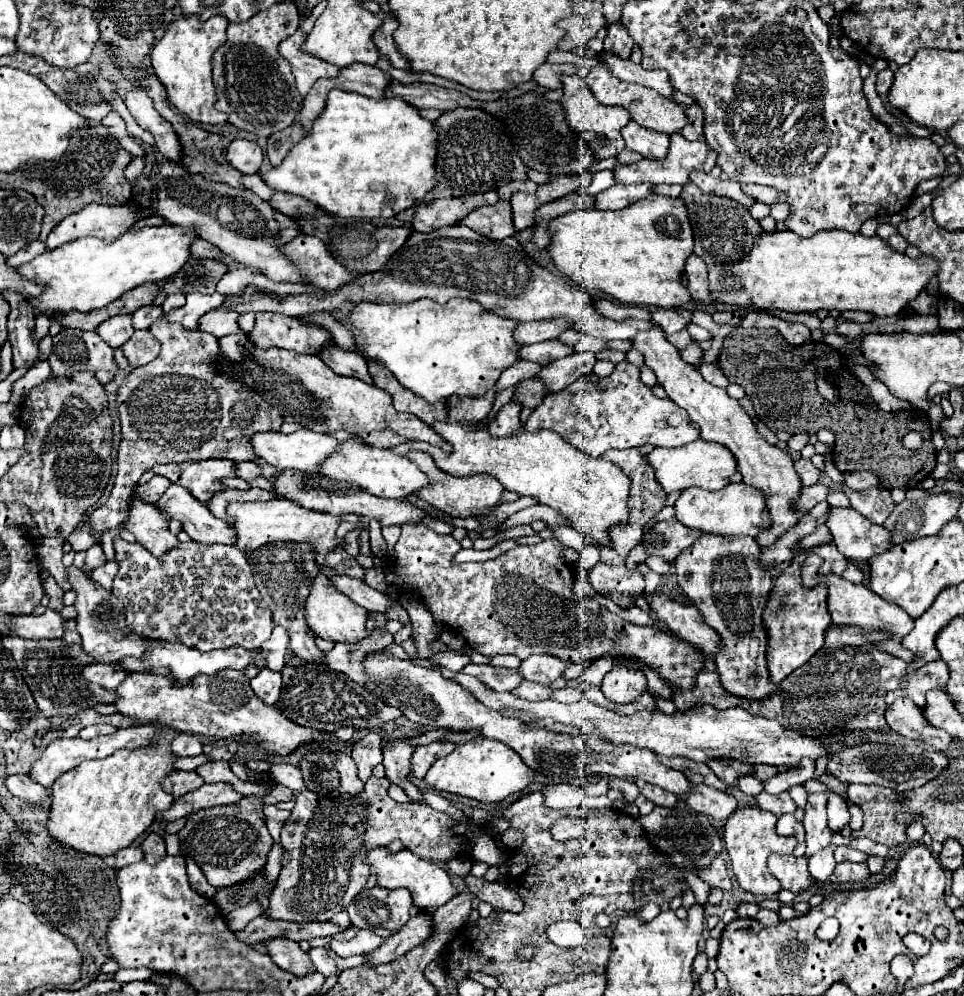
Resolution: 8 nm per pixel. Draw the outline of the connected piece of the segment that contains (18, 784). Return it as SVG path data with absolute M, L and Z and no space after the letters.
M11 775L11 777L5 779L5 785L19 799L27 799L27 801L33 801L33 803L43 803L43 799L47 797L45 787L35 783L29 775Z

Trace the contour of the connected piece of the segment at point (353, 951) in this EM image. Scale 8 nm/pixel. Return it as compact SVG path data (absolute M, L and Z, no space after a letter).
M359 931L351 941L339 943L339 941L331 941L331 951L337 957L351 957L351 955L361 955L361 953L369 953L373 951L377 943L377 935L371 931Z

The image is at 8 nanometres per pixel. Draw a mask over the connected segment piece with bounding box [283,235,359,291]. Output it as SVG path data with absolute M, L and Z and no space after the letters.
M297 235L291 243L283 245L283 255L295 259L295 263L299 263L299 271L307 275L307 283L317 289L335 291L359 277L359 273L351 273L337 263L319 237Z

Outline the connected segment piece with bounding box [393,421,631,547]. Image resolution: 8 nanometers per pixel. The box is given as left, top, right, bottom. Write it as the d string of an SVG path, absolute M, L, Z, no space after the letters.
M435 423L433 429L445 437L453 445L453 453L445 455L439 447L415 441L403 443L393 447L399 455L409 451L425 451L433 457L435 465L449 475L463 477L463 475L491 475L499 479L499 483L515 491L519 495L529 495L539 499L541 505L557 509L583 537L597 541L599 545L611 545L609 527L611 525L625 525L629 521L629 477L621 471L619 465L593 459L567 443L559 433L543 429L537 433L525 431L513 437L493 439L485 427L479 423L473 425L459 425L459 423Z

